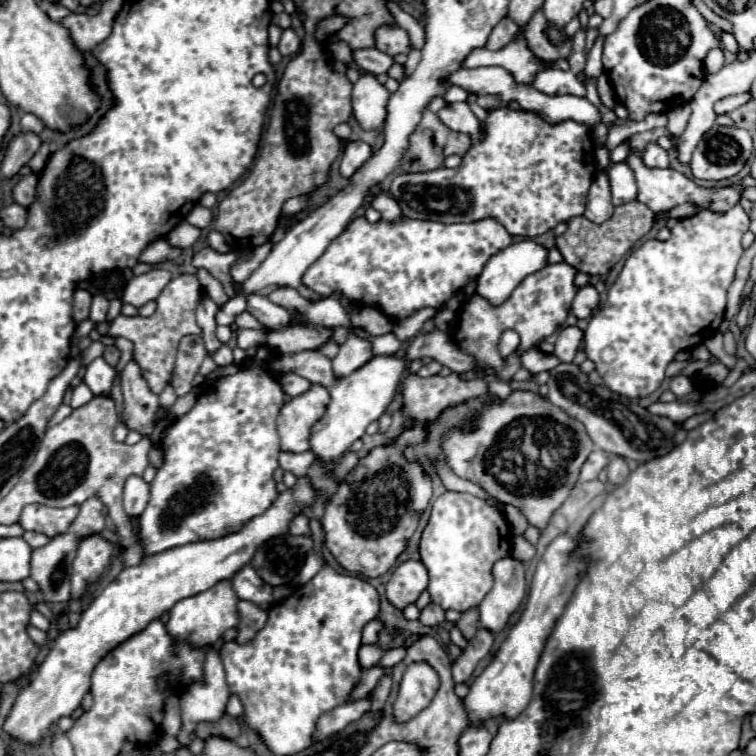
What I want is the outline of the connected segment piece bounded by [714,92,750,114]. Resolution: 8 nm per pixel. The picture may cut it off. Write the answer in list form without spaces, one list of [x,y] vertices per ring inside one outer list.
[[[750,92],[736,94],[736,96],[730,96],[730,98],[722,98],[714,104],[714,110],[716,110],[716,114],[728,114],[728,112],[740,108],[742,104],[746,104],[748,100],[750,100]]]

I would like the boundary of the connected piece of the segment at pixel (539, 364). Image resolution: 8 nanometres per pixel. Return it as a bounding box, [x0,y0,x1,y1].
[522,348,560,374]

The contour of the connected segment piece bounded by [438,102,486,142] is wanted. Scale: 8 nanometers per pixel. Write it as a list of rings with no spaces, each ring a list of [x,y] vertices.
[[[466,102],[448,104],[438,112],[438,118],[454,132],[468,134],[472,140],[484,140],[486,132],[480,128],[480,120],[474,116],[474,112],[468,108]]]

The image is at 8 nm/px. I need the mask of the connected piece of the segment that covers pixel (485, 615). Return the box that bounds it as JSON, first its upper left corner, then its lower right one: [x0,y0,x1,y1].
[480,556,526,634]

